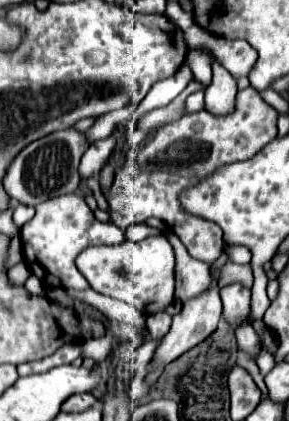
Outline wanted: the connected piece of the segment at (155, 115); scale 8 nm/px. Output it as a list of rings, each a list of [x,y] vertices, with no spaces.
[[[193,78],[191,84],[189,84],[189,86],[177,96],[177,100],[173,100],[169,106],[147,112],[147,114],[135,124],[135,128],[131,130],[131,134],[129,134],[127,140],[129,140],[131,144],[139,144],[139,142],[145,140],[145,136],[147,136],[151,130],[155,130],[155,128],[159,128],[159,126],[165,126],[165,124],[171,124],[171,122],[179,120],[179,118],[183,116],[183,102],[185,102],[185,98],[187,98],[189,94],[197,92],[197,90],[203,90],[203,88],[205,88],[205,86],[203,86],[201,82],[197,84],[197,80]]]

